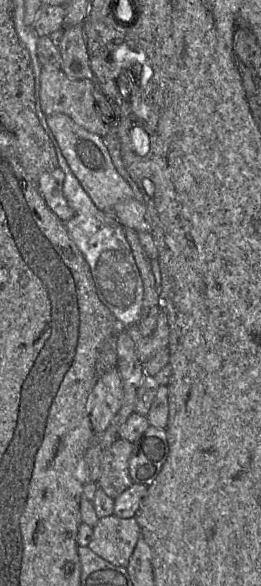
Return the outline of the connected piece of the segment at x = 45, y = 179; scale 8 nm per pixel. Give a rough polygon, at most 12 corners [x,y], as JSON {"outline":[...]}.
{"outline":[[64,173],[42,174],[38,190],[62,221],[74,212],[63,194]]}

